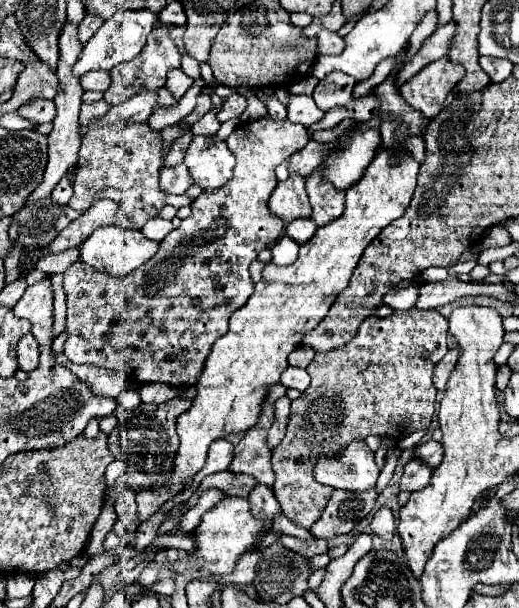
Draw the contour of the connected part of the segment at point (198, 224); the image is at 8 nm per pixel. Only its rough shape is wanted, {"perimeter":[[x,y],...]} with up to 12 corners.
{"perimeter":[[239,124],[223,190],[121,278],[63,274],[63,354],[195,386],[283,234],[275,168],[307,140]]}

